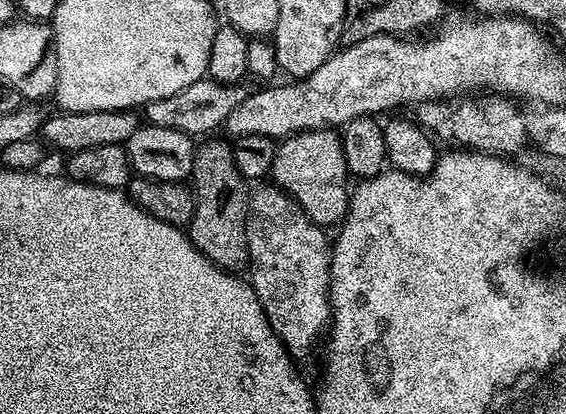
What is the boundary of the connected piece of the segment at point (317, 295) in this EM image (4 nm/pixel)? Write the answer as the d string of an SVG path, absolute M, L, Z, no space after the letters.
M273 184L262 186L259 190L255 189L250 196L250 211L248 212L248 224L246 225L248 232L248 252L250 253L250 261L248 263L248 281L253 286L256 296L260 300L260 304L264 308L264 312L268 316L268 320L272 324L272 328L276 332L276 336L286 346L286 351L290 353L290 357L295 360L306 358L314 350L314 345L318 341L323 341L324 335L327 333L332 311L330 309L330 256L332 253L332 242L328 237L326 239L327 231L323 227L318 226L312 221L307 214L302 211L300 204L291 194L285 194L284 191L278 189Z

